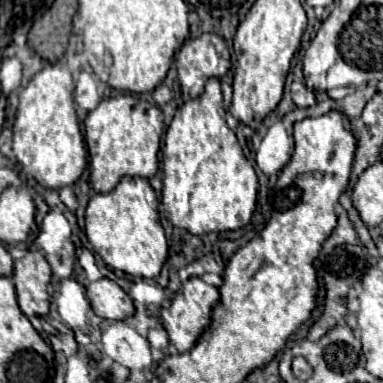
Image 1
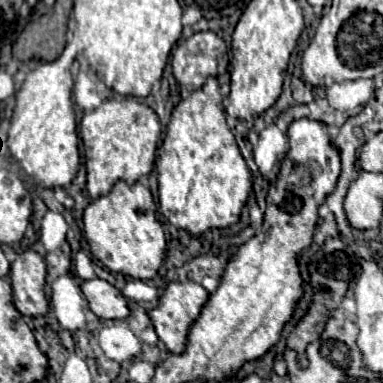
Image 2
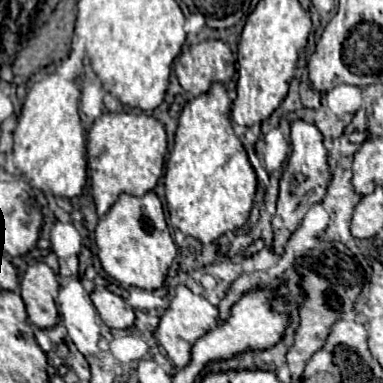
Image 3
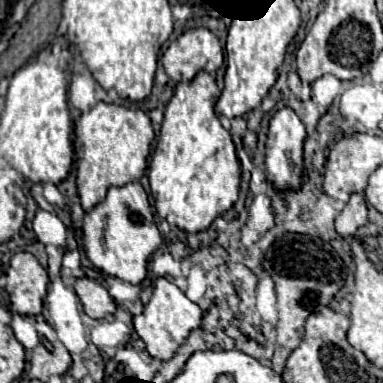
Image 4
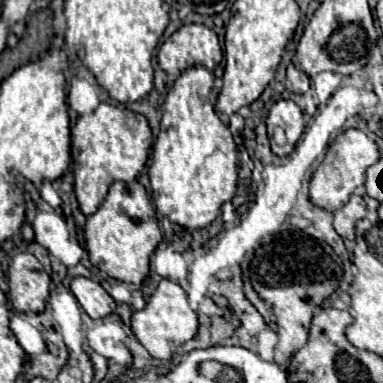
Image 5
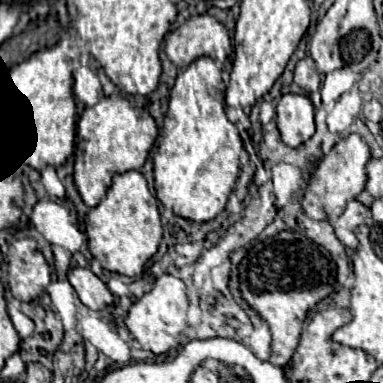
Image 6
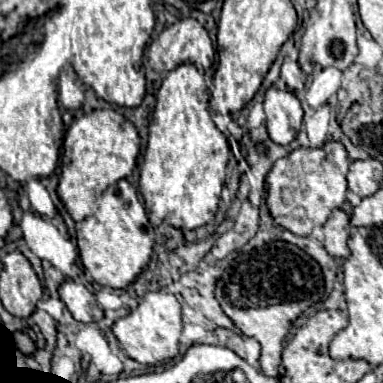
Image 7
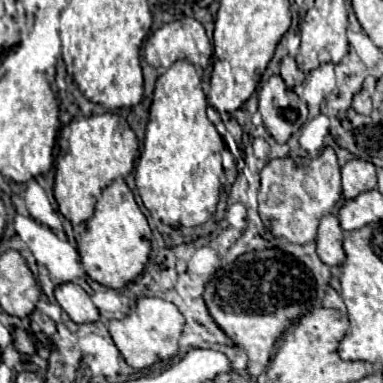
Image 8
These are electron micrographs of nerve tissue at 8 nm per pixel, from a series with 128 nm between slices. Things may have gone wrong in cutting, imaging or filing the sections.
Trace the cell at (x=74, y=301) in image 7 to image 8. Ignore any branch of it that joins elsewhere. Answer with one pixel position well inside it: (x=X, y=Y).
(x=79, y=306)

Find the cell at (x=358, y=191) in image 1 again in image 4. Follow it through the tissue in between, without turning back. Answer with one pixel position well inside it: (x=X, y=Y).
(x=355, y=215)

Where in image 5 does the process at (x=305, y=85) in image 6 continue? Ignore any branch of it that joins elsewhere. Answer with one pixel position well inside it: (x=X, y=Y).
(x=298, y=83)

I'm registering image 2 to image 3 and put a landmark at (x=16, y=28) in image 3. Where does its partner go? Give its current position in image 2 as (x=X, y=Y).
(x=8, y=16)

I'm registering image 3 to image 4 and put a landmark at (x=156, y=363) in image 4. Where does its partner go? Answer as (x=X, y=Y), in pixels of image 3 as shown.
(x=171, y=372)

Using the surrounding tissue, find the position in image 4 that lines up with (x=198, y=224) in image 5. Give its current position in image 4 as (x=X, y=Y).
(x=195, y=226)

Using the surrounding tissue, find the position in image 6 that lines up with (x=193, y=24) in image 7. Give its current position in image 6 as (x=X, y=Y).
(x=207, y=16)

